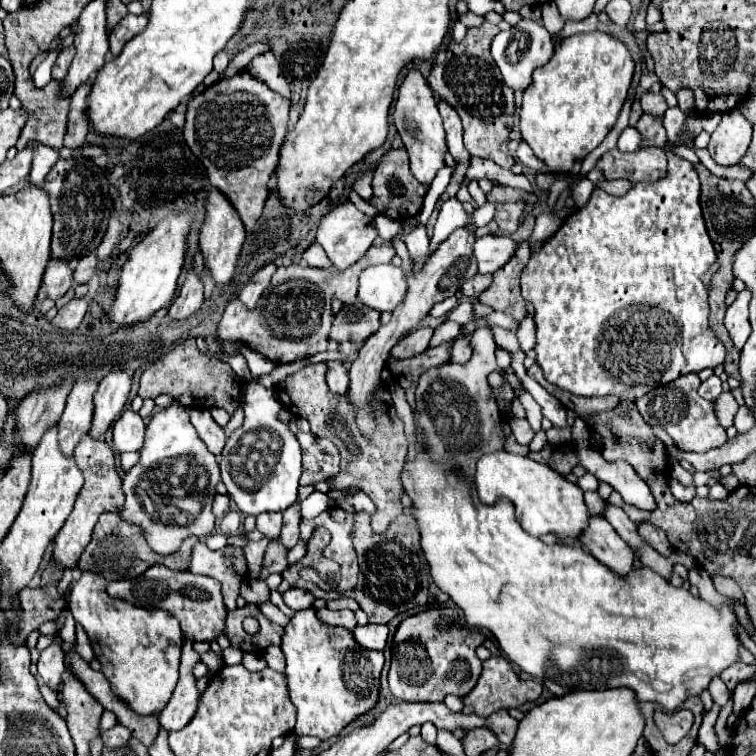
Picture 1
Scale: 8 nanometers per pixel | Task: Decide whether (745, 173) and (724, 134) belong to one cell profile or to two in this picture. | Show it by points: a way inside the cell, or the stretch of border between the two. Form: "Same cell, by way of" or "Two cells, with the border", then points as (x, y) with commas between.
Two cells, with the border (707, 150), (708, 154), (710, 154), (710, 156), (713, 158), (713, 161), (716, 161), (719, 165), (735, 166), (740, 164)

